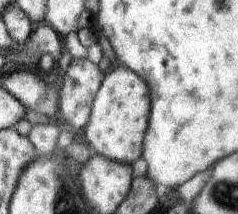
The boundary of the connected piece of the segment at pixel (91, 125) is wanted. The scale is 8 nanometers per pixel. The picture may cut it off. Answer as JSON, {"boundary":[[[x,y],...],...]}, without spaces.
{"boundary":[[[116,63],[106,71],[106,77],[92,101],[89,120],[82,131],[86,135],[86,143],[93,153],[104,155],[110,161],[132,165],[143,152],[150,108],[151,97],[147,83],[131,68]]]}

